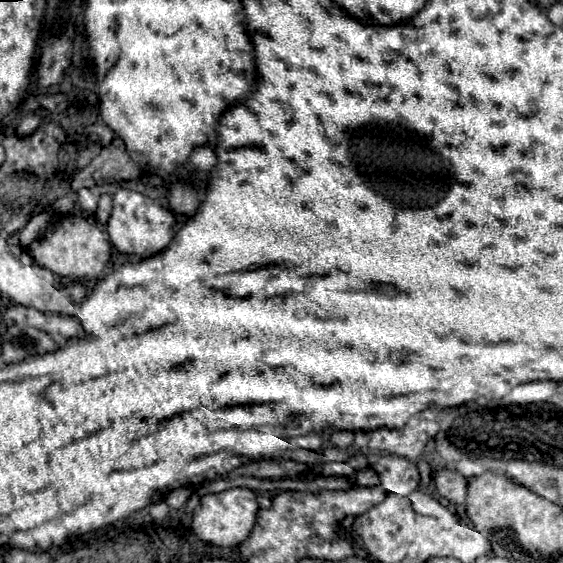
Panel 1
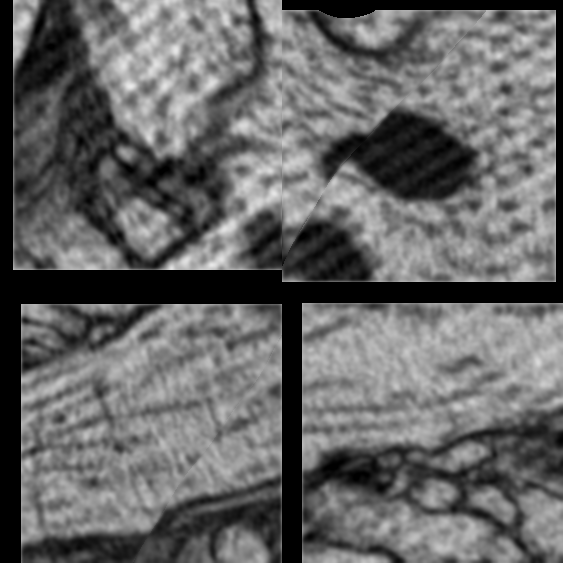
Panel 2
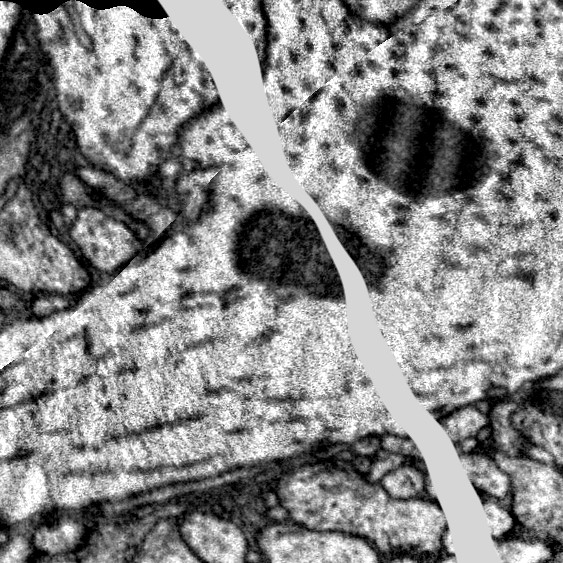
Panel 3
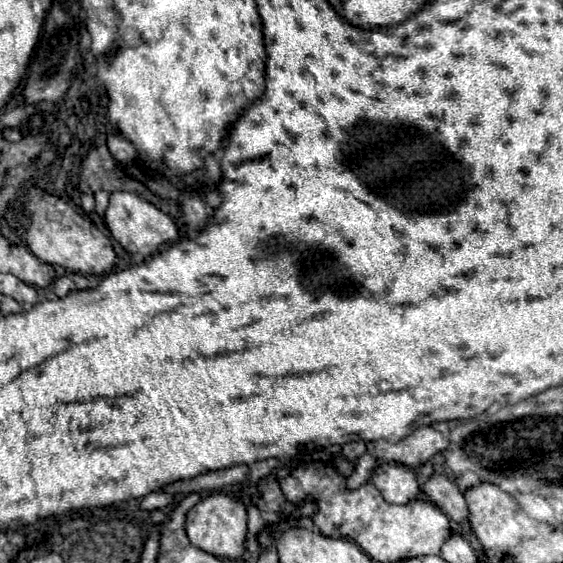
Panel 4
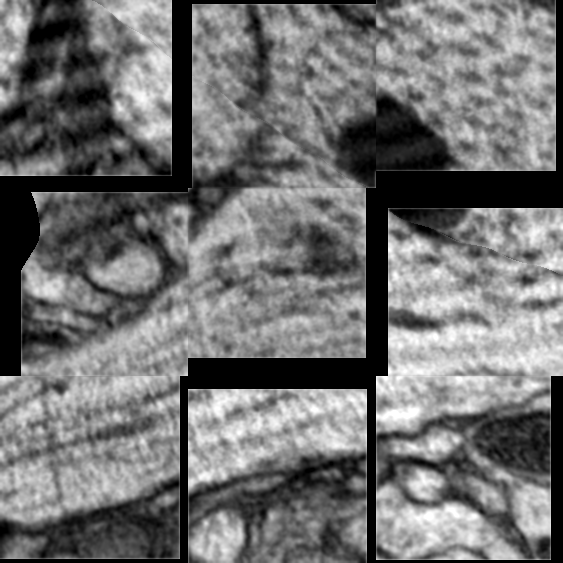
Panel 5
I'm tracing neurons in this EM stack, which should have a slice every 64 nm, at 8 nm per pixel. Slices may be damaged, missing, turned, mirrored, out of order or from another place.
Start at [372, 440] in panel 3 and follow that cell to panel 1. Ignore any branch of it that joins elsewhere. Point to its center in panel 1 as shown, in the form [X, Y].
[345, 439]

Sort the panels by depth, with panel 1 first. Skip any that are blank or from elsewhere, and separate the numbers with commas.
1, 5, 4, 2, 3

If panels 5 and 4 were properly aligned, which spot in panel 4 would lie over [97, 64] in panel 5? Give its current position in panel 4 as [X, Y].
[103, 63]

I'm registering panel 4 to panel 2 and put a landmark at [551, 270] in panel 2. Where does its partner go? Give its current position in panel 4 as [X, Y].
[554, 279]

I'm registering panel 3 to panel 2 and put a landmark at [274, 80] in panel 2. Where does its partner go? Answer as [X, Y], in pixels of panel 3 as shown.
[280, 84]

